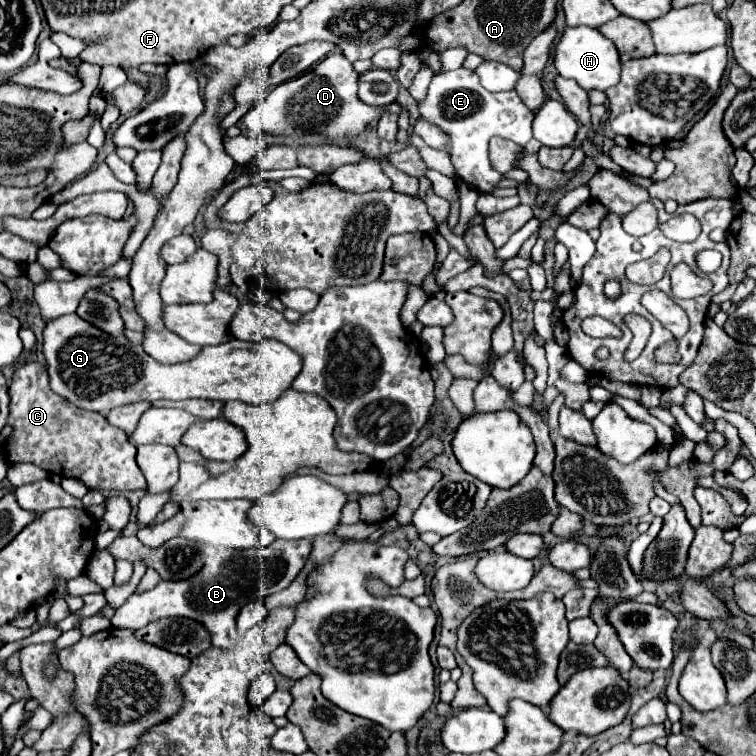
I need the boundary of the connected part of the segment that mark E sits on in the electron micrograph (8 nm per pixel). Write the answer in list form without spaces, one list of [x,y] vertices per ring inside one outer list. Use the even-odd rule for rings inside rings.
[[[458,68],[448,70],[442,74],[436,74],[428,88],[428,98],[418,104],[420,116],[424,120],[430,120],[432,124],[446,130],[452,138],[452,162],[458,170],[458,176],[474,184],[480,192],[492,192],[496,190],[498,182],[504,178],[504,174],[496,172],[488,158],[488,142],[492,136],[502,136],[512,142],[528,142],[532,138],[530,128],[530,110],[520,100],[516,92],[488,92],[478,76],[476,70],[470,68]]]

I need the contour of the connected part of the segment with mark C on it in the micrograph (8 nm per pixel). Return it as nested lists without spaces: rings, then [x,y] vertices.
[[[28,362],[20,368],[16,368],[10,384],[10,416],[8,424],[14,426],[12,436],[6,442],[6,458],[10,462],[32,462],[40,464],[44,470],[58,474],[58,476],[70,476],[82,480],[92,490],[144,490],[146,480],[136,464],[134,458],[134,444],[128,442],[124,432],[118,428],[112,428],[108,420],[102,414],[88,412],[82,408],[76,408],[62,396],[54,394],[50,390],[48,372],[40,362]]]

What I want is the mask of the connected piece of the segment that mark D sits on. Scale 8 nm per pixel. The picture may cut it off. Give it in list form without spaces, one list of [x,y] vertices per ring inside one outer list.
[[[340,52],[328,54],[320,64],[310,72],[278,84],[272,92],[244,116],[244,126],[250,136],[258,136],[254,130],[264,130],[264,134],[276,136],[304,136],[304,134],[322,134],[330,142],[338,144],[344,138],[358,136],[370,120],[380,118],[380,110],[366,106],[358,98],[358,72],[352,62],[348,62]]]

